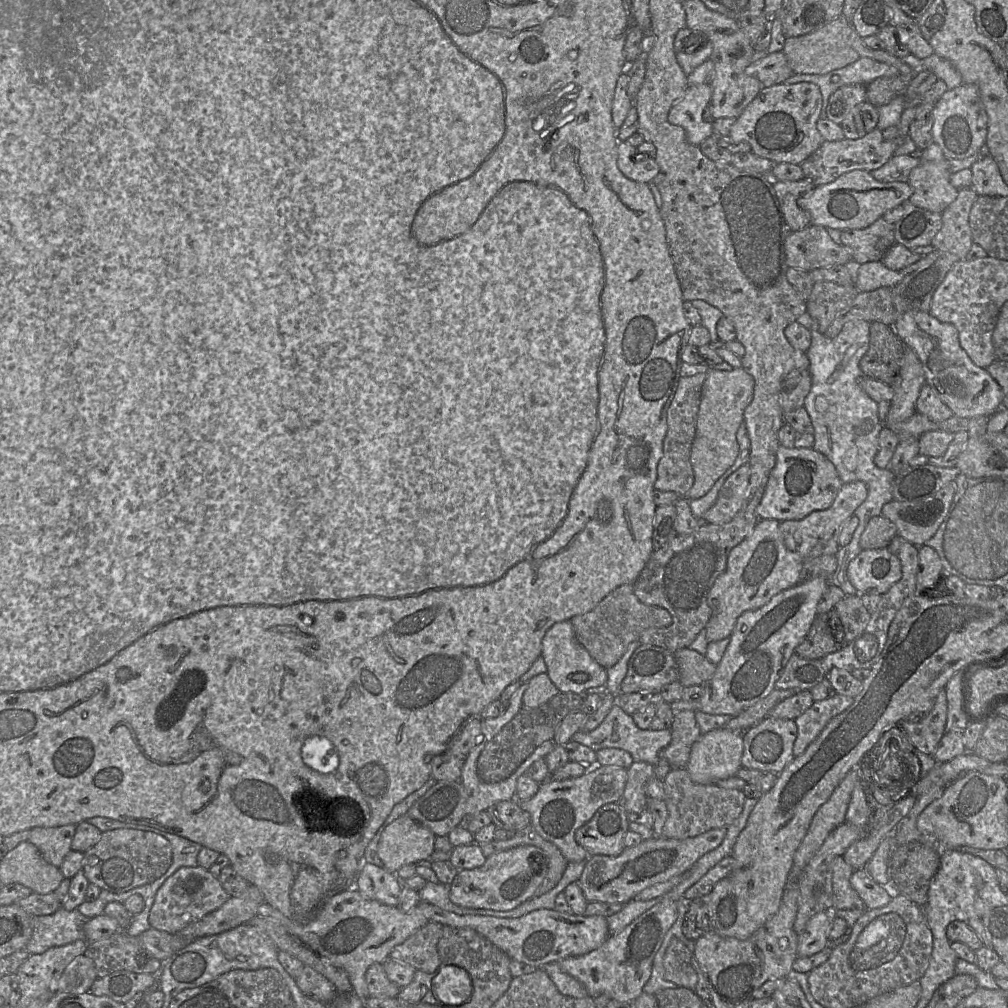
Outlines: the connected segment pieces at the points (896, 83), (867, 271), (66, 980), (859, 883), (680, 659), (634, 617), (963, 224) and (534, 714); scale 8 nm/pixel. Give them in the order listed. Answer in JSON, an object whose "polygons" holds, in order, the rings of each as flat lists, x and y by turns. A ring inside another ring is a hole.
{"polygons":[[[911,67,910,74,898,74,890,77,879,77,870,82,867,87,867,101,876,107,886,105,898,96,905,96,907,87,915,76]],[[881,260,870,261,860,265,855,287,859,292,868,292,893,286,900,280,901,271,889,269]],[[80,955,71,961,63,971,58,982,58,992,87,993,96,979,97,973,93,960,85,955]],[[866,869,854,870,850,881,867,910,886,906,894,896,889,886,876,883]],[[690,648,677,650,674,658,678,665,679,681,684,687,704,685,716,672,717,665]],[[624,584,604,597,591,611,570,619,578,642,590,656,605,669,615,665,630,643,637,641,648,628,667,627,672,623,671,614,662,607,646,605,634,594,633,585]],[[961,188,957,198,942,212,942,227,932,240,934,249,966,259,973,242,969,224,970,212,978,198,972,188]],[[587,691,559,692,537,707,524,707,484,747,477,760,478,777,486,783,508,779,544,742,554,739,561,721,570,712,581,710]]]}

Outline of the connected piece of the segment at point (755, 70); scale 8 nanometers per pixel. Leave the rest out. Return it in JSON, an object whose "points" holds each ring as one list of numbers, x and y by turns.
{"points":[[783,52,768,54,761,60,749,64,744,73,758,79,763,87,783,83,794,74]]}

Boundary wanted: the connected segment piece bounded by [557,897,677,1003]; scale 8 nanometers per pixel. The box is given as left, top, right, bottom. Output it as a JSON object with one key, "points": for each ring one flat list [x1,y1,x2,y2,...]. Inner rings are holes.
{"points":[[662,897,652,908,645,911,623,930,610,934,597,949,574,957,566,957,557,962,561,971,578,980,588,996,595,998,607,995,611,1000,633,1002,643,992,643,987,651,977,655,954,664,936,677,919,677,901]]}

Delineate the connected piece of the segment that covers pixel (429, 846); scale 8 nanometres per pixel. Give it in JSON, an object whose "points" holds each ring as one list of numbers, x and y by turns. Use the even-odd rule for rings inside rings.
{"points":[[403,815,382,831,377,853,386,870,392,873,404,865,427,860,435,851,435,834,422,823]]}

